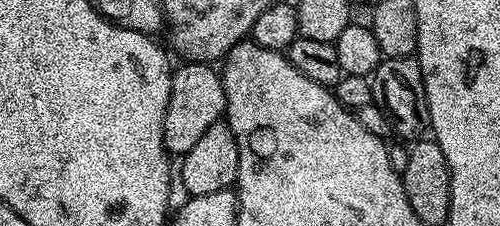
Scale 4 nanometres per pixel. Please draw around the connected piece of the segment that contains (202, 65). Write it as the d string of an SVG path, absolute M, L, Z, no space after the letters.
M185 61L184 66L177 65L172 71L170 84L170 100L166 104L166 120L164 121L164 149L172 156L183 156L198 144L198 140L214 123L225 117L226 96L224 80L216 74L207 62Z

